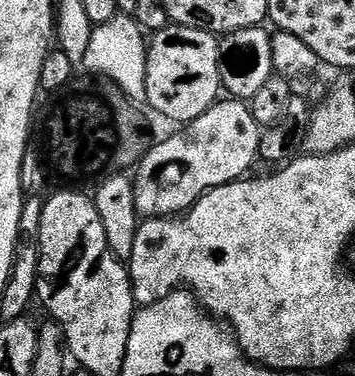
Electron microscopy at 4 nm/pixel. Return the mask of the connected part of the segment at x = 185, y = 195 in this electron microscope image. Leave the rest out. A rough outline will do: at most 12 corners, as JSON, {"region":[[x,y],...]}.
{"region":[[222,99],[135,169],[138,217],[188,213],[258,163],[263,129]]}

